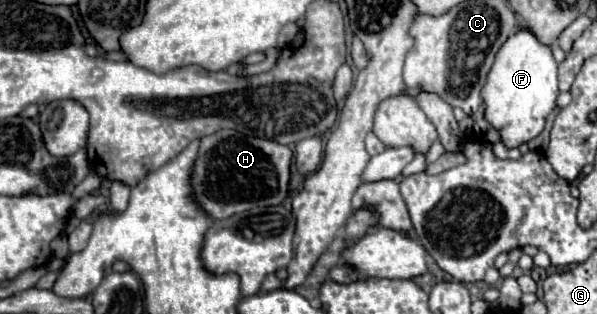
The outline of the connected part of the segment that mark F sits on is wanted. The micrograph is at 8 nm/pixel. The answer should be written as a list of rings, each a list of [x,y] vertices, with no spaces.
[[[528,31],[510,35],[500,47],[488,73],[488,81],[482,87],[482,99],[486,105],[486,121],[498,129],[498,135],[508,149],[520,147],[542,133],[546,117],[556,107],[560,93],[556,67],[558,63],[554,61],[550,47],[538,43],[538,39]]]

